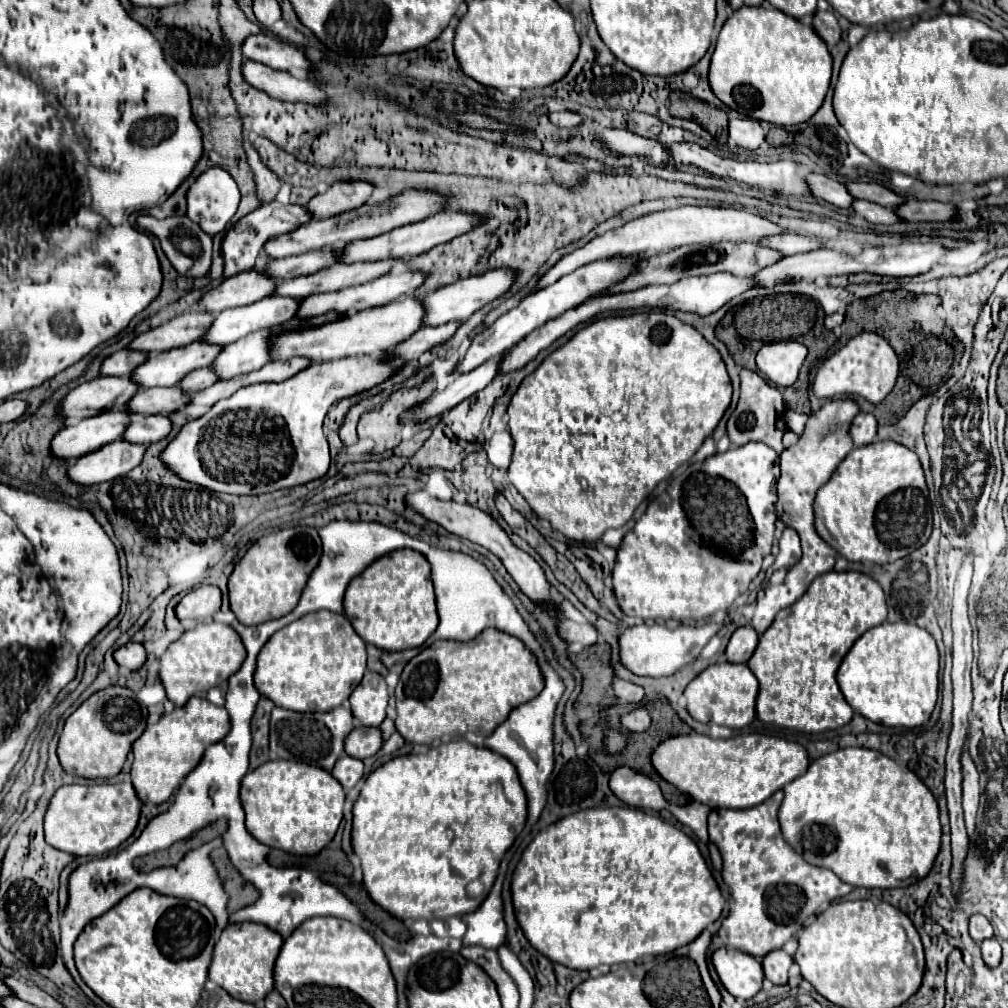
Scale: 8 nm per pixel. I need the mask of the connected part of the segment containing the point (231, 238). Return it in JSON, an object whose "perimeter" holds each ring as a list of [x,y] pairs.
{"perimeter":[[[277,201],[271,203],[263,203],[259,209],[255,209],[253,213],[245,215],[239,219],[239,223],[227,231],[225,241],[223,241],[223,259],[225,259],[225,277],[231,277],[235,273],[241,271],[249,271],[255,265],[255,259],[259,255],[259,251],[263,249],[263,245],[267,243],[267,239],[273,239],[277,235],[285,235],[289,231],[295,231],[299,225],[309,223],[313,217],[309,217],[309,209],[303,205],[281,205]]]}

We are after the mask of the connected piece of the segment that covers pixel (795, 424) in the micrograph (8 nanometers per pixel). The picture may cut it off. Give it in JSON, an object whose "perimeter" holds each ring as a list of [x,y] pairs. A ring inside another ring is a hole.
{"perimeter":[[[789,411],[789,413],[787,413],[787,425],[789,425],[789,429],[795,431],[797,435],[803,433],[805,421],[807,421],[807,415],[797,415],[795,411]]]}

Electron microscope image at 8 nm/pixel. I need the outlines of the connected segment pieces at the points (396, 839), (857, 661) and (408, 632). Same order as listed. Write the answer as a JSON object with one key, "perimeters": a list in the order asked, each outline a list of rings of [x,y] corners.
{"perimeters":[[[[457,739],[457,741],[449,741],[449,743],[441,743],[439,747],[433,747],[429,753],[413,753],[413,755],[405,755],[405,757],[397,757],[385,765],[381,765],[379,769],[375,769],[361,793],[359,799],[353,807],[353,849],[361,859],[361,869],[363,869],[363,883],[371,895],[371,899],[381,905],[385,911],[389,911],[391,915],[395,915],[397,919],[447,919],[447,917],[462,916],[473,912],[473,907],[477,907],[477,903],[481,903],[481,899],[485,899],[485,895],[489,895],[489,887],[493,887],[495,879],[497,879],[497,871],[499,865],[507,853],[507,849],[515,843],[517,835],[521,833],[523,825],[527,821],[527,795],[525,789],[521,787],[521,781],[517,777],[517,769],[511,765],[511,761],[507,761],[503,755],[487,749],[487,747],[475,747],[471,743],[467,743],[465,739]]],[[[883,623],[863,633],[845,655],[837,683],[847,703],[873,723],[919,727],[929,721],[939,697],[939,649],[935,639],[911,623]]],[[[397,549],[371,563],[349,583],[343,605],[359,637],[381,651],[421,647],[439,625],[431,565],[425,555],[413,549]]]]}

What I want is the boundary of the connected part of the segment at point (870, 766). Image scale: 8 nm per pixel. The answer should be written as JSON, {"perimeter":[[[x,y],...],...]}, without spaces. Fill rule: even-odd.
{"perimeter":[[[847,747],[829,755],[823,755],[819,759],[815,759],[807,773],[801,775],[799,779],[791,781],[785,789],[785,799],[783,805],[779,809],[779,823],[781,823],[781,831],[785,841],[807,861],[819,867],[827,867],[831,869],[839,879],[843,879],[845,883],[851,883],[853,887],[867,887],[867,889],[895,889],[895,887],[909,887],[921,879],[925,879],[939,855],[941,849],[941,821],[939,821],[939,807],[937,801],[933,797],[933,793],[927,789],[927,785],[905,765],[897,765],[893,759],[871,751],[871,749],[861,749],[861,747]]]}

